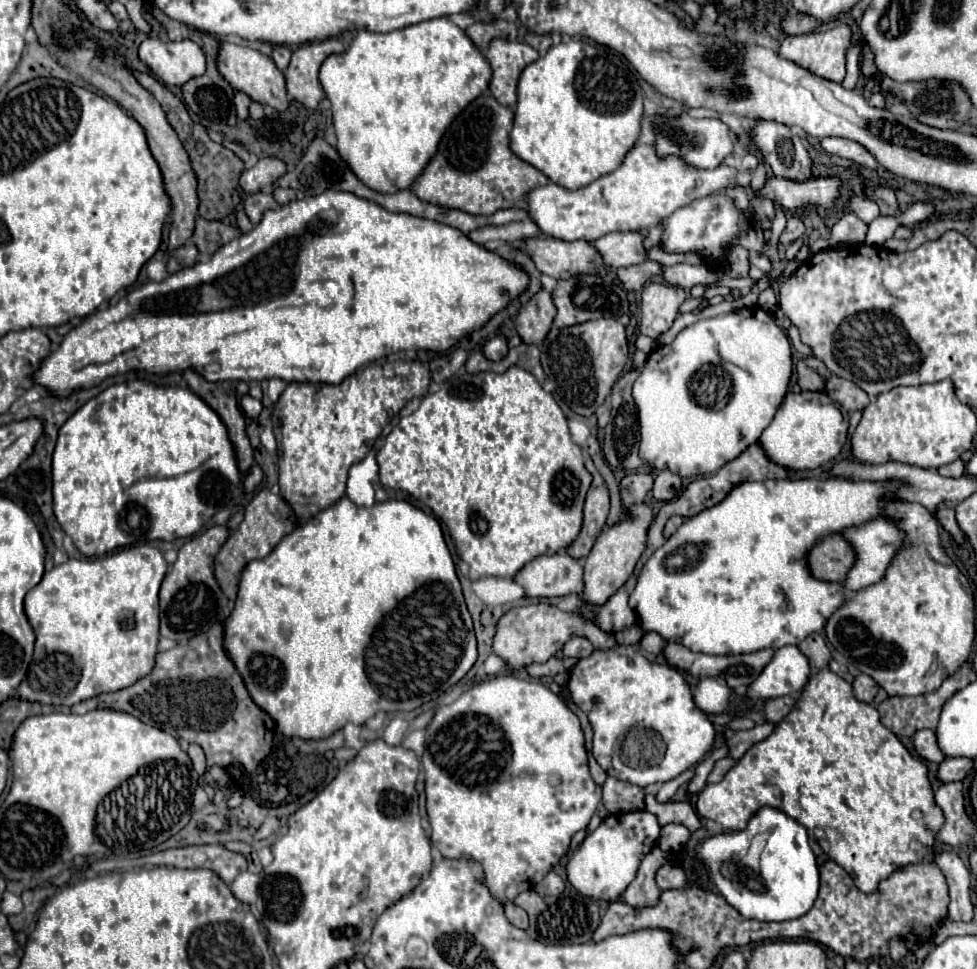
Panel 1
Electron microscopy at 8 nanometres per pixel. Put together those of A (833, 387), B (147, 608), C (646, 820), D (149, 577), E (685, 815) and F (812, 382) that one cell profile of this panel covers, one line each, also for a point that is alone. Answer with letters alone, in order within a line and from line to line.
A
B D
C
E
F

